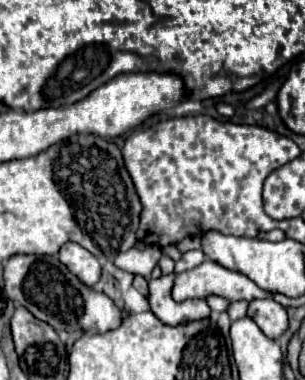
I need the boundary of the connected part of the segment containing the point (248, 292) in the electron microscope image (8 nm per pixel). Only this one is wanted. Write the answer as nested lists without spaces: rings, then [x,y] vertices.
[[[204,260],[200,266],[176,274],[174,286],[170,296],[174,300],[182,302],[188,298],[210,298],[210,296],[222,296],[230,302],[238,300],[256,300],[272,296],[264,290],[260,290],[250,278],[246,278],[240,272],[232,272],[214,260]]]

